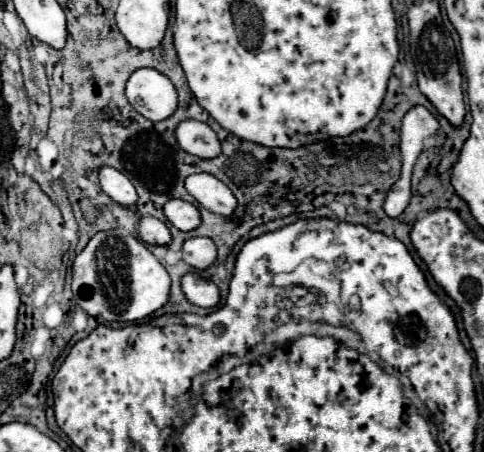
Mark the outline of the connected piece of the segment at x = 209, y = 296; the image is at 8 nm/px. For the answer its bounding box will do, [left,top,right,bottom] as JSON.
[181,273,219,309]

